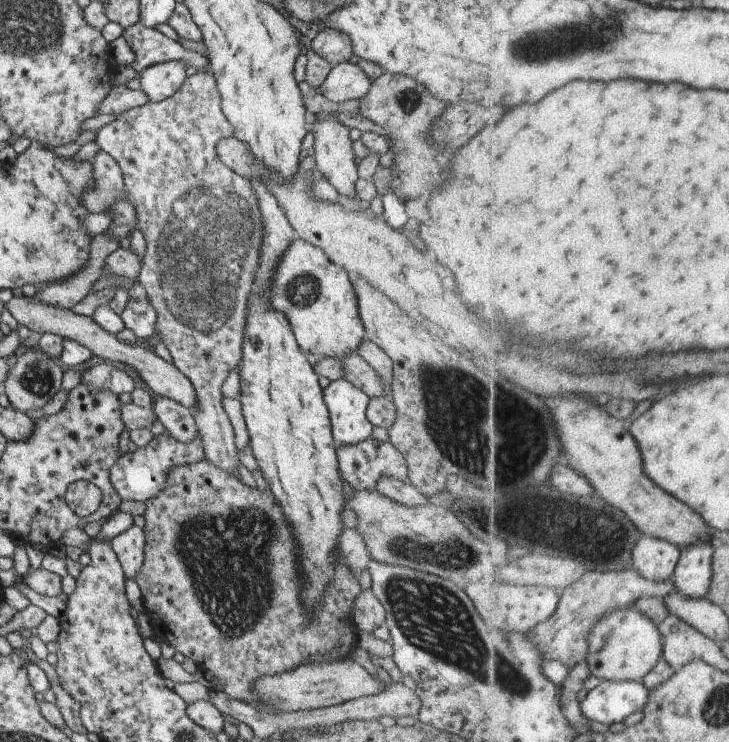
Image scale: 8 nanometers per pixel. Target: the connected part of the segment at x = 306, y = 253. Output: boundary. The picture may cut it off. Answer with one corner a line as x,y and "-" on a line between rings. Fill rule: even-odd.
293,238
276,262
266,300
273,311
279,311
287,319
304,355
343,359
355,354
364,338
349,274
334,265
320,248
299,238

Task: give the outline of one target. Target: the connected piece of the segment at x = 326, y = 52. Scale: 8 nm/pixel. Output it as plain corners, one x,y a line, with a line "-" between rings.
325,27
315,35
310,49
330,65
347,63
353,55
352,44
347,34
331,27

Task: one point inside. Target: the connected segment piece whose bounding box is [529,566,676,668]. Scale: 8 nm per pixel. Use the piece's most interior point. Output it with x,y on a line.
582,604

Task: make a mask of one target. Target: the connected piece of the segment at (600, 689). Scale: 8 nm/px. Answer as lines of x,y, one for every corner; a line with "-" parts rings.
600,681
600,683
591,689
583,702
580,703
582,713
587,720
600,722
601,724
615,724
623,722
627,716
635,714
637,710
644,710
650,699
650,690
645,688
643,683
637,681

